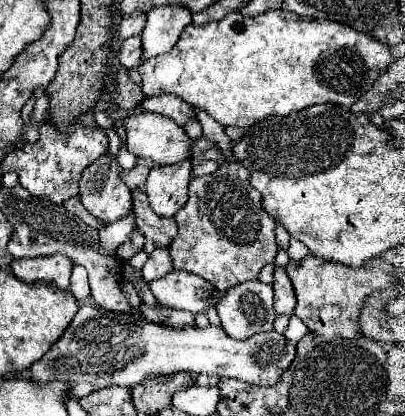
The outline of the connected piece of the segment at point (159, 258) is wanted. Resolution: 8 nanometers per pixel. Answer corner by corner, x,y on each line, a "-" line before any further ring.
155,249
151,255
149,255
149,261
143,265
143,277
147,281
153,281
153,279
159,279
159,277
165,277
169,271
173,271
173,261
169,257
169,251
167,249

